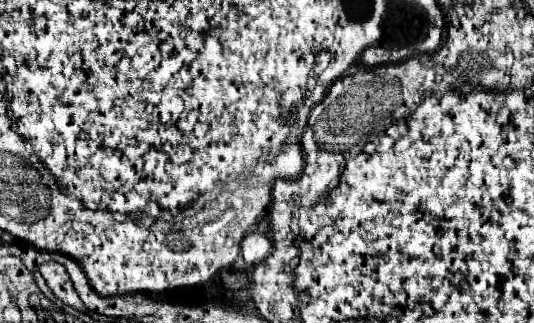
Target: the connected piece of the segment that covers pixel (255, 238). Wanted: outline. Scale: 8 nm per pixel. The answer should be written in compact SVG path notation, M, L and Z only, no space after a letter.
M249 233L241 241L241 251L247 267L255 267L259 261L263 261L271 253L271 241L261 233Z

